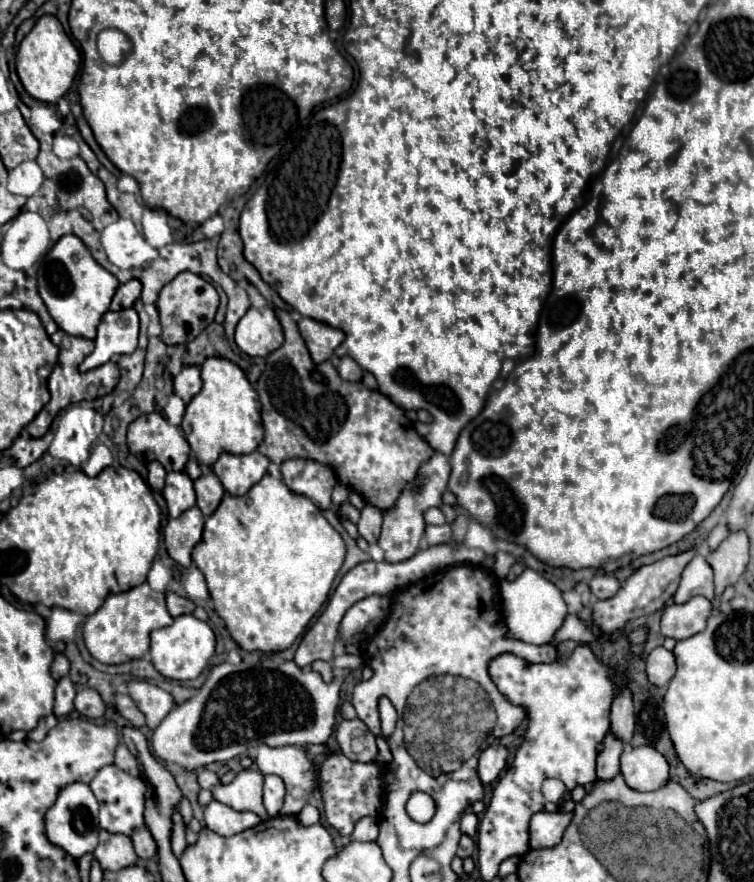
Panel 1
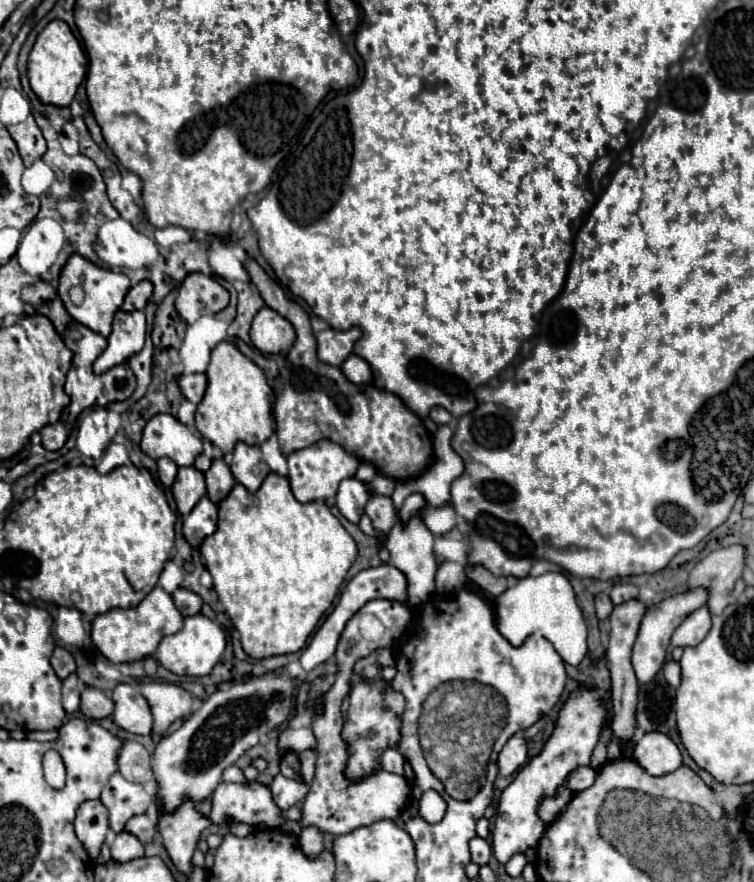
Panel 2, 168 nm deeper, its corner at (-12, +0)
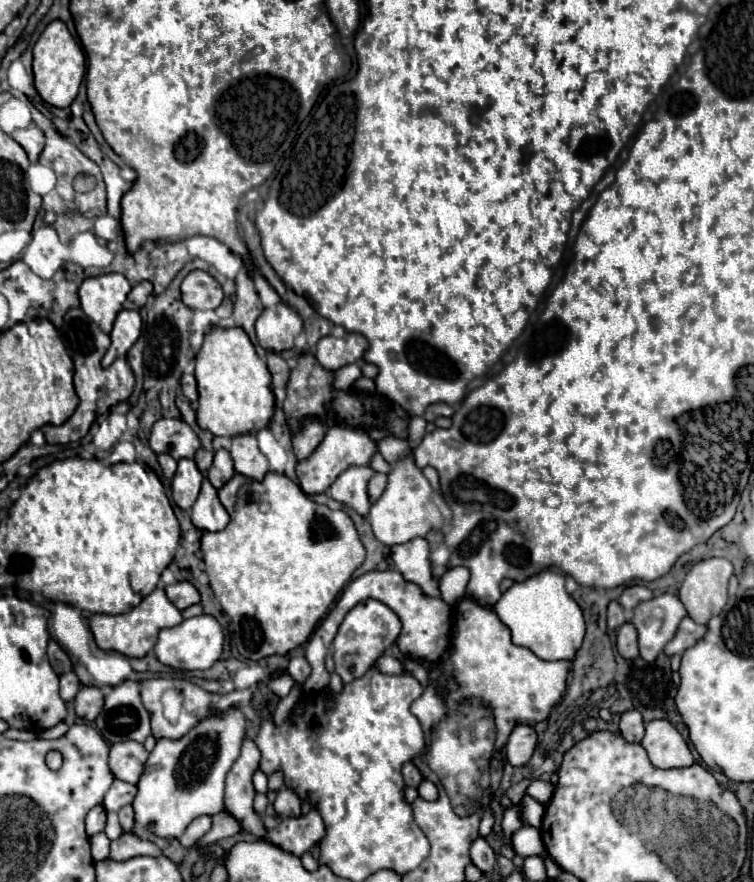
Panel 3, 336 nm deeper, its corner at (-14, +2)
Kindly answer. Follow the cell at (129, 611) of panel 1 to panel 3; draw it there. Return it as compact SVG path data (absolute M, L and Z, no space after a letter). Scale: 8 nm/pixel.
M156 588L150 592L136 608L118 614L118 616L108 616L108 614L94 614L90 618L90 630L94 634L94 640L98 648L102 650L114 650L130 658L142 658L154 648L154 640L162 628L172 628L182 622L182 614L174 604L168 600L166 592L162 588Z

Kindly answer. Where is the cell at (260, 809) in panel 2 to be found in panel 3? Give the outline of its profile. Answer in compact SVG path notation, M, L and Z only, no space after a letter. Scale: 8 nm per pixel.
M226 810L218 812L212 816L212 828L210 832L206 832L198 842L196 842L196 848L202 848L202 846L208 846L208 844L214 844L222 838L228 838L228 836L234 836L240 832L240 822L230 816Z

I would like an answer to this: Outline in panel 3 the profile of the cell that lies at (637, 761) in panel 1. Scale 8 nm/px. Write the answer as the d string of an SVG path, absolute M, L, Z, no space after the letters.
M668 720L648 722L642 746L656 768L682 768L694 764L686 740Z

